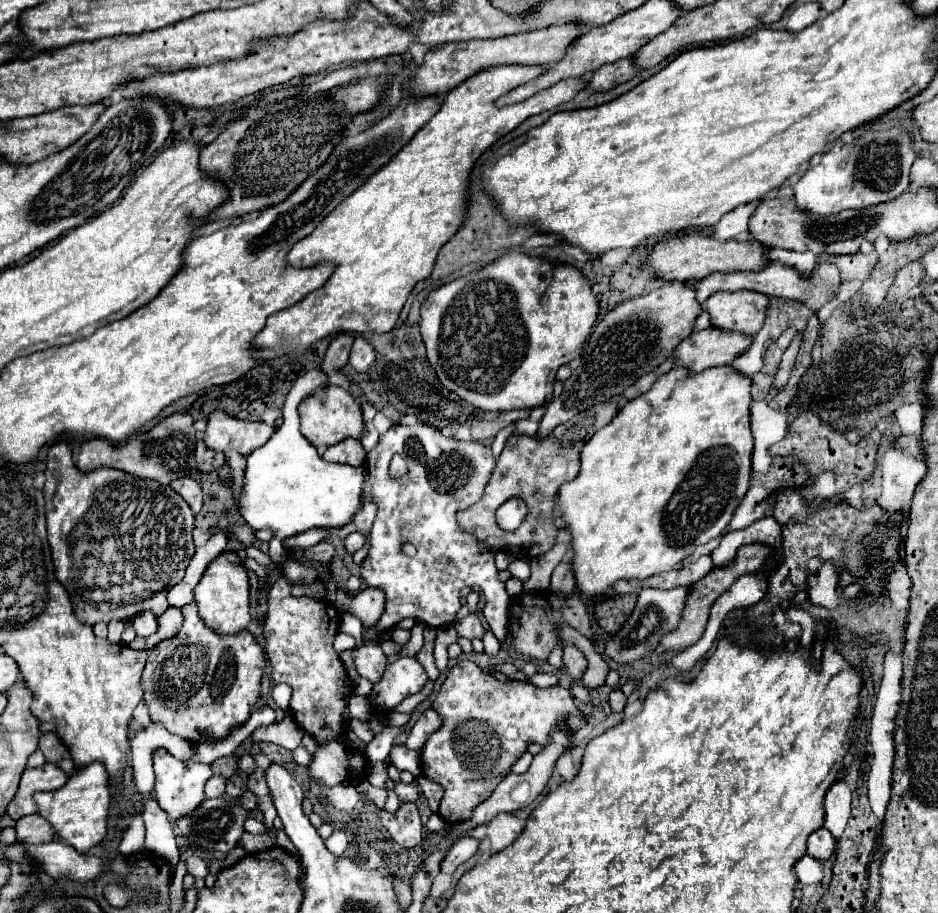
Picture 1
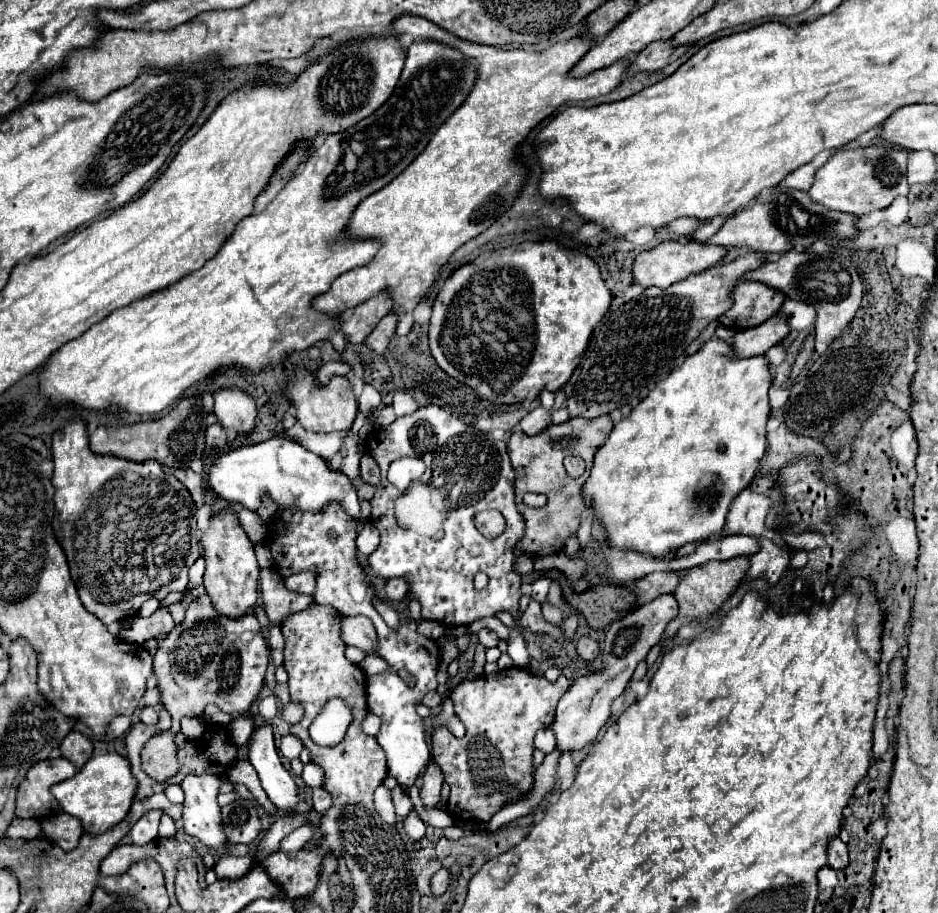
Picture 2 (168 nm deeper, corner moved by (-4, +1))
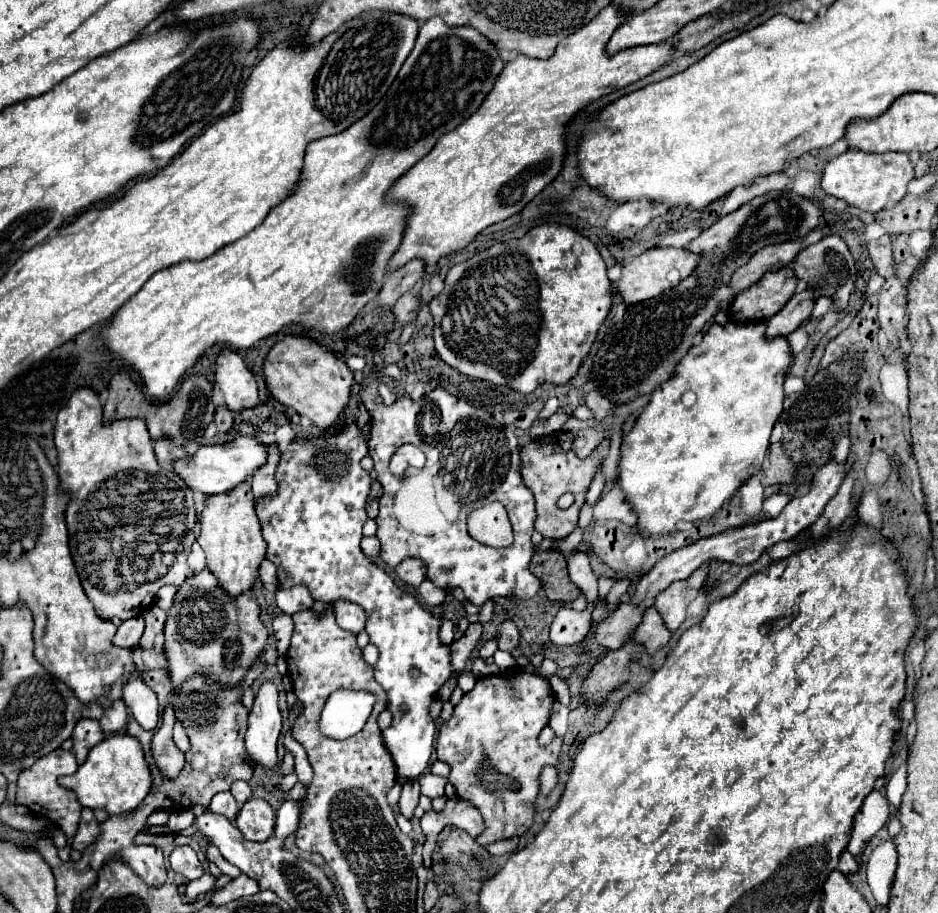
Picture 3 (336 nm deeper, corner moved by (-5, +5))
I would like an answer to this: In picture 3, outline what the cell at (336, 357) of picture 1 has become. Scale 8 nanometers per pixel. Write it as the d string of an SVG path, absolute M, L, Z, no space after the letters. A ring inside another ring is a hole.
M412 259L404 267L400 267L398 271L390 273L384 281L382 291L380 291L378 305L384 309L394 307L396 299L400 299L406 291L412 291L414 287L418 287L424 273L426 273L426 265L422 259Z

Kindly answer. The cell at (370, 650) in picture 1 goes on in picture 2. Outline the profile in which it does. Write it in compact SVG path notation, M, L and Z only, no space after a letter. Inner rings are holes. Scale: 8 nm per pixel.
M343 617L341 637L347 645L359 647L365 655L375 655L377 633L367 617Z

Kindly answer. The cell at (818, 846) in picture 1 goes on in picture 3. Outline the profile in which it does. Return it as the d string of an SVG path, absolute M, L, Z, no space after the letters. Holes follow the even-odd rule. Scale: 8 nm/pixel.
M848 851L842 853L840 863L838 863L838 871L844 873L844 875L850 875L850 873L856 873L858 871L858 863L854 861L854 857Z

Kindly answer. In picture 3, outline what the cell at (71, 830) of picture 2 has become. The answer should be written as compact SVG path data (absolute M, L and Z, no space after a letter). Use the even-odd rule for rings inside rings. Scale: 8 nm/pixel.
M84 809L82 819L80 819L80 825L78 825L78 833L74 837L72 847L76 851L84 851L90 843L96 841L96 835L100 835L100 823L96 821L92 809Z

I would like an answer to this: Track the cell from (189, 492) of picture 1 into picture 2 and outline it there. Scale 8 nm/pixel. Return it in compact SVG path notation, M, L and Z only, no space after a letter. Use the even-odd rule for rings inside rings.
M171 469L171 475L175 475L191 493L195 505L203 505L203 495L205 495L205 489L203 489L203 479L199 473L191 471L191 469Z

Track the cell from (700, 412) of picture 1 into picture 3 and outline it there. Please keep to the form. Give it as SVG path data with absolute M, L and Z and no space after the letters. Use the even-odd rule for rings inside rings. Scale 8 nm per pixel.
M766 321L762 323L728 323L728 327L720 325L720 323L712 323L712 327L706 331L706 335L702 337L702 341L698 345L692 347L692 351L688 351L688 355L684 355L684 359L678 363L674 375L662 383L654 393L650 403L646 405L646 409L642 411L642 415L636 419L634 429L624 435L622 447L620 447L620 485L626 493L626 501L630 501L632 509L638 513L638 523L636 527L640 527L640 531L644 535L666 535L676 531L676 523L678 521L702 521L712 517L726 499L730 499L744 481L748 481L756 471L760 471L766 451L768 451L768 439L772 433L774 423L778 421L780 413L782 413L782 403L784 403L784 379L786 379L786 371L790 369L794 361L790 343L786 337L774 337L774 339L766 339Z

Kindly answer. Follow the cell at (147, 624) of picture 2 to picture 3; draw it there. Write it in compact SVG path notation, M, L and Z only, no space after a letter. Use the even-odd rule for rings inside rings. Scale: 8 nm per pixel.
M134 617L128 621L122 621L122 625L118 627L112 643L118 647L126 647L126 649L134 649L138 647L138 641L144 633L144 619L142 617Z

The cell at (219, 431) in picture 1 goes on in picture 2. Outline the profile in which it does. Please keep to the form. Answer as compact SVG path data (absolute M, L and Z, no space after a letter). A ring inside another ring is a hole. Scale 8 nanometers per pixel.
M221 389L215 393L215 415L223 429L251 433L255 427L255 401L239 389Z

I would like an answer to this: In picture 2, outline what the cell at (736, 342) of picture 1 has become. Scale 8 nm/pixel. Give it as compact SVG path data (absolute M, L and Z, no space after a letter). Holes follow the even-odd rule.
M777 313L771 319L767 319L765 323L753 327L753 329L737 331L731 337L733 355L739 357L739 359L763 355L767 349L771 349L773 345L781 343L787 333L789 333L787 317L783 313Z

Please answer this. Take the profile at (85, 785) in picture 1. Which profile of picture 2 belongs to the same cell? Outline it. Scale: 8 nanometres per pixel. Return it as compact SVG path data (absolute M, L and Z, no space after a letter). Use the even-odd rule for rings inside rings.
M105 753L91 757L75 777L51 787L51 795L59 801L63 813L77 817L87 835L99 835L117 825L127 815L133 793L135 793L135 779L131 775L129 759L121 757L119 753Z

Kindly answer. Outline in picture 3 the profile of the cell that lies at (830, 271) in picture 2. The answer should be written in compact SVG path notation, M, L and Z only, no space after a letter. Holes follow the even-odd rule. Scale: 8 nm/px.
M828 235L822 241L818 241L816 245L808 245L796 257L796 261L792 261L792 269L794 269L796 277L804 279L808 283L808 287L816 289L818 295L822 295L822 293L830 295L838 309L846 309L848 297L856 283L856 265L854 265L854 259L850 255L846 243L838 235Z

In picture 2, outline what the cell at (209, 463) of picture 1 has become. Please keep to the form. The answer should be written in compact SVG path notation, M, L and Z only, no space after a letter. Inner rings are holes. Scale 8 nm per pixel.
M213 423L209 429L207 429L207 445L209 447L215 447L215 449L223 449L227 445L227 437L225 437L225 431L219 423Z

